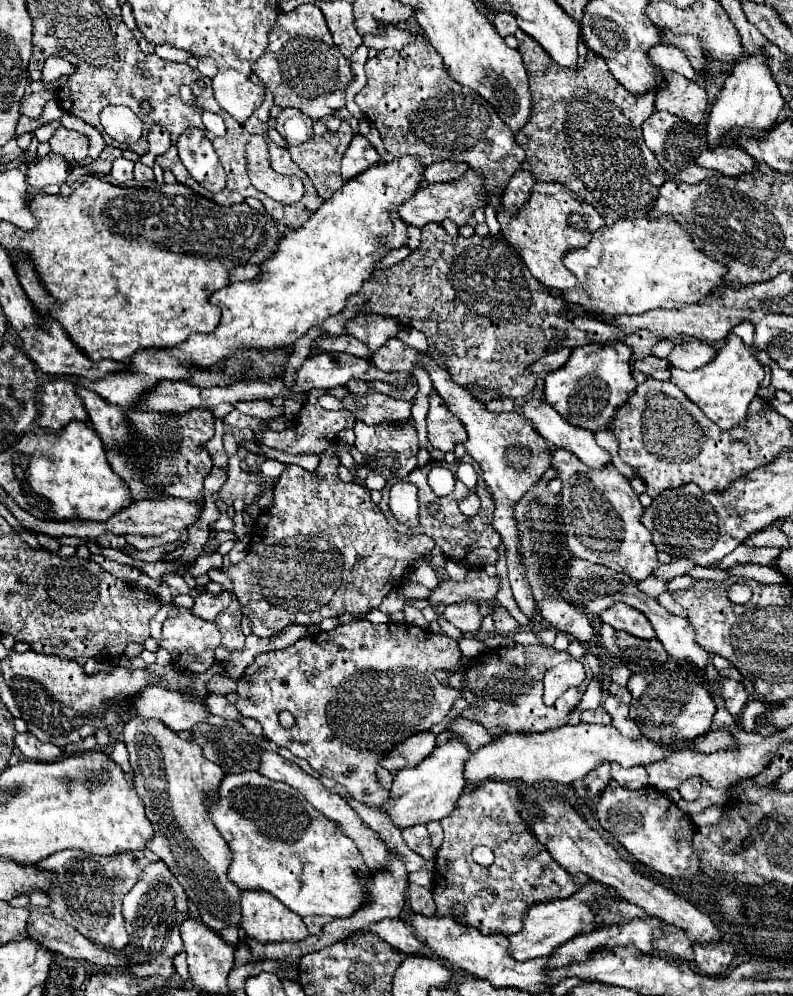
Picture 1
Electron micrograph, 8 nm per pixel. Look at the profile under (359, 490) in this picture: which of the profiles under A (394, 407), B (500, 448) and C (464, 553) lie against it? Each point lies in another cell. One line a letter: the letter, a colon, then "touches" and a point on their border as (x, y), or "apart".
A: apart
B: apart
C: touches (428, 537)

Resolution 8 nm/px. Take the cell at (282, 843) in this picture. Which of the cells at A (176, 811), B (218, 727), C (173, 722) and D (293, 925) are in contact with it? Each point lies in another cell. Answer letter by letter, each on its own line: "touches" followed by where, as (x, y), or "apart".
A: touches (228, 847)
B: touches (242, 772)
C: apart
D: touches (276, 899)

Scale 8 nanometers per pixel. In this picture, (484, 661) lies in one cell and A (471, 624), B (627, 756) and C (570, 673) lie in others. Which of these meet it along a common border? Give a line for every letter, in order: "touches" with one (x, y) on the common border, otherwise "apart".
A: apart
B: touches (530, 731)
C: touches (565, 691)

